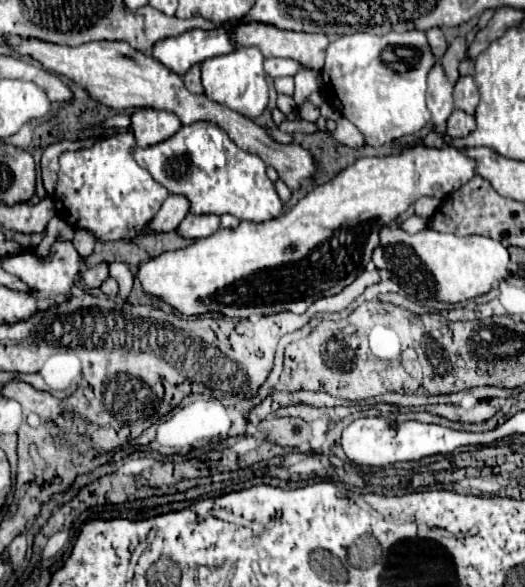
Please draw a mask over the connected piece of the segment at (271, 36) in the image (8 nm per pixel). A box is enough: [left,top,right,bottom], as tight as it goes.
[235,24,329,72]

